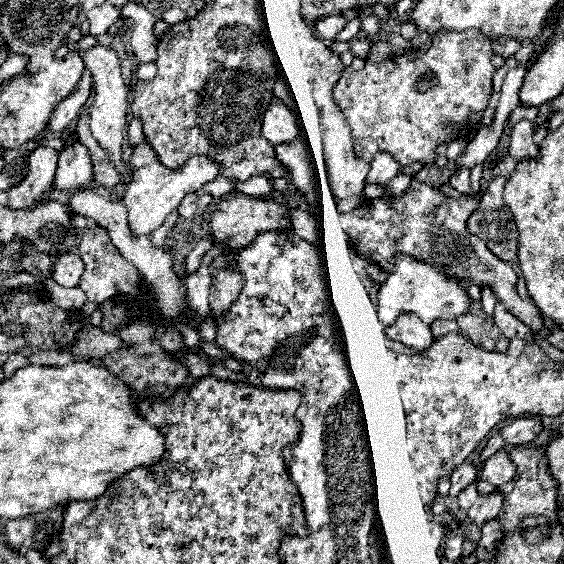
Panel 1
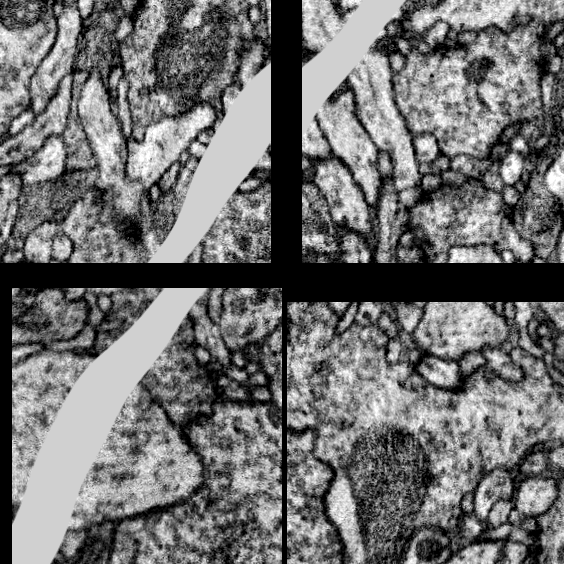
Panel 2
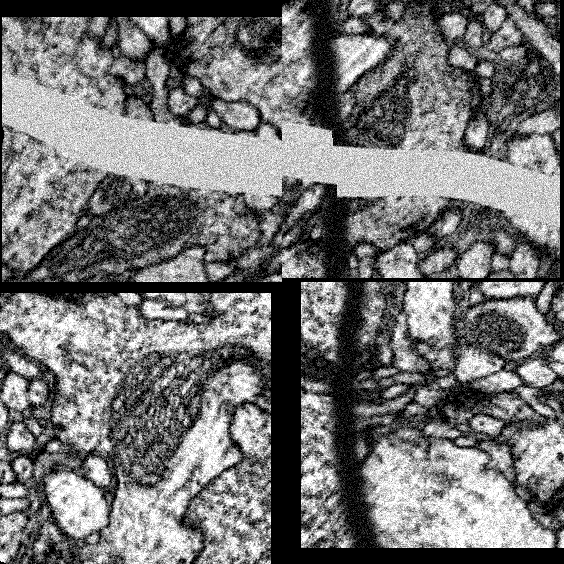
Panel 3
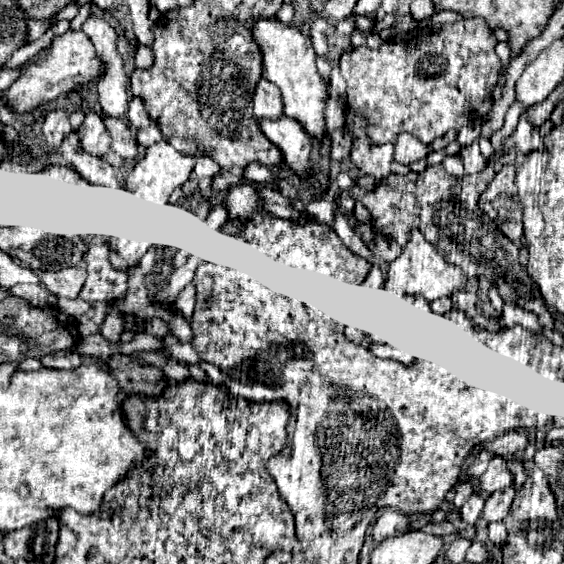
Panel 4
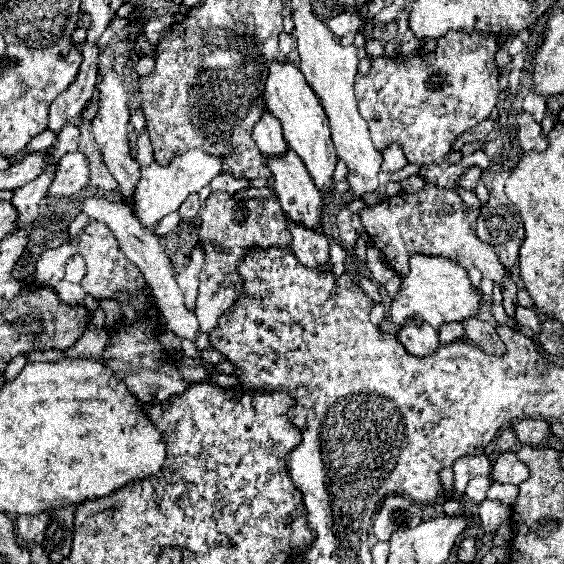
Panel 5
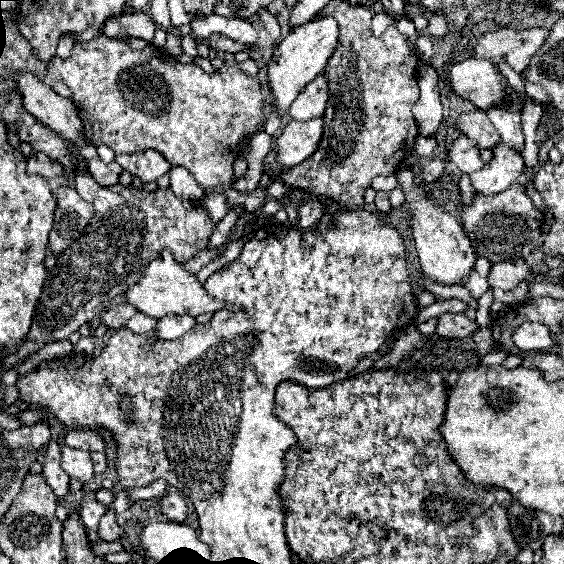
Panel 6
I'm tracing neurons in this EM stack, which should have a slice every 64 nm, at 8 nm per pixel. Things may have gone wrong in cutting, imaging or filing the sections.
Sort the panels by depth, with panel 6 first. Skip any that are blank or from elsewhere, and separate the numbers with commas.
6, 3, 4, 1, 5, 2

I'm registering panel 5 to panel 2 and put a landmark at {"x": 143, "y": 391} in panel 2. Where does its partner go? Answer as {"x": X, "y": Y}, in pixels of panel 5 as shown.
{"x": 112, "y": 374}

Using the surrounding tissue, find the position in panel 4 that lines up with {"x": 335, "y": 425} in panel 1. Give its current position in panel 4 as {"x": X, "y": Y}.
{"x": 327, "y": 443}

